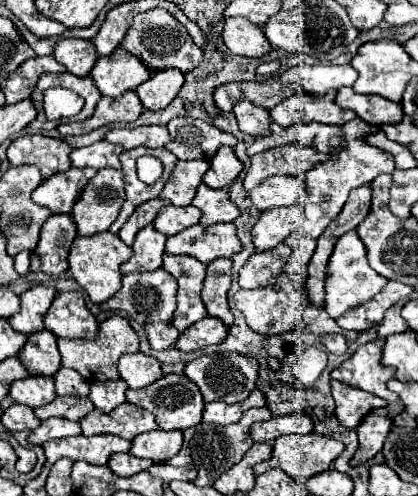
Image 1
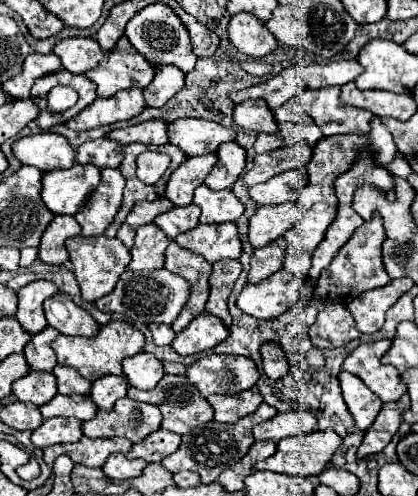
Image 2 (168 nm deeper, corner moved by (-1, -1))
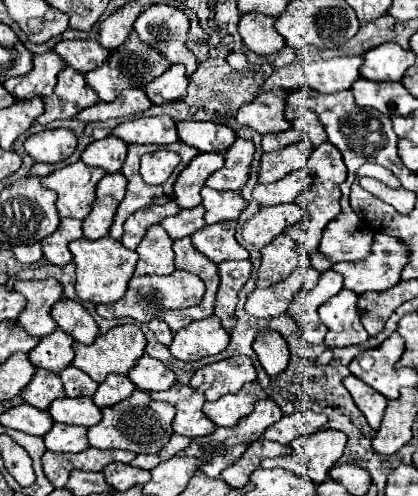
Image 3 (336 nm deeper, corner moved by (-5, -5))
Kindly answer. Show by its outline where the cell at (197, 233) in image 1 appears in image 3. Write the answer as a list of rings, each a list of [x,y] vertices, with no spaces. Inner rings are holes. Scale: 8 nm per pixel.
[[[219,222],[215,226],[205,226],[191,236],[193,246],[215,264],[221,264],[225,260],[247,260],[249,252],[237,244],[235,228],[237,222]]]

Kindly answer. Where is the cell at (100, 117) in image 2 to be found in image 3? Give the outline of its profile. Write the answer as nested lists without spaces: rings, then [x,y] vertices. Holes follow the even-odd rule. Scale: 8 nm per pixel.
[[[131,88],[123,90],[113,102],[99,102],[95,106],[89,106],[77,114],[79,122],[103,122],[109,118],[123,118],[123,116],[133,116],[141,114],[147,108],[151,108],[149,98],[141,88]]]

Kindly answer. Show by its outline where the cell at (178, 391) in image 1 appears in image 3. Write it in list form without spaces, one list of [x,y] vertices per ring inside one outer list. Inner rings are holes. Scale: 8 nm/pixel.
[[[175,382],[169,390],[149,392],[149,396],[153,400],[163,400],[163,402],[169,402],[175,406],[175,418],[173,418],[175,434],[181,434],[187,438],[197,438],[197,436],[211,434],[215,430],[215,424],[203,412],[205,396],[201,390]]]

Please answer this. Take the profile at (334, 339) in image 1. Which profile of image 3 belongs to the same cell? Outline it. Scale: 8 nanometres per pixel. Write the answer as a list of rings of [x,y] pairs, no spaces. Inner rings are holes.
[[[341,290],[319,308],[319,316],[321,322],[327,326],[327,336],[325,336],[327,348],[363,344],[369,338],[357,312],[355,292]]]

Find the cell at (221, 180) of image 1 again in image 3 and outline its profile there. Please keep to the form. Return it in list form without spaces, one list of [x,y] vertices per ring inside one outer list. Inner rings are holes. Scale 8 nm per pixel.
[[[237,138],[233,142],[233,146],[225,152],[225,166],[219,168],[217,172],[213,172],[205,186],[225,192],[225,190],[241,190],[243,184],[247,182],[247,174],[249,174],[249,164],[253,160],[253,144],[249,140],[241,140]]]

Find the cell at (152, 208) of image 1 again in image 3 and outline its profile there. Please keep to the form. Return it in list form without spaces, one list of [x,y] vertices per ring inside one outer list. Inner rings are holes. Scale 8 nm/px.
[[[171,200],[171,202],[163,204],[163,206],[153,204],[153,206],[147,206],[147,208],[137,210],[137,212],[131,214],[131,216],[127,218],[127,222],[125,222],[125,234],[123,234],[123,238],[121,238],[123,246],[129,248],[129,250],[135,250],[135,248],[139,246],[139,242],[143,240],[143,236],[145,236],[145,232],[147,232],[149,226],[159,224],[161,220],[165,220],[165,218],[169,218],[169,216],[175,216],[179,210],[181,210],[181,208],[177,206],[175,200]]]

